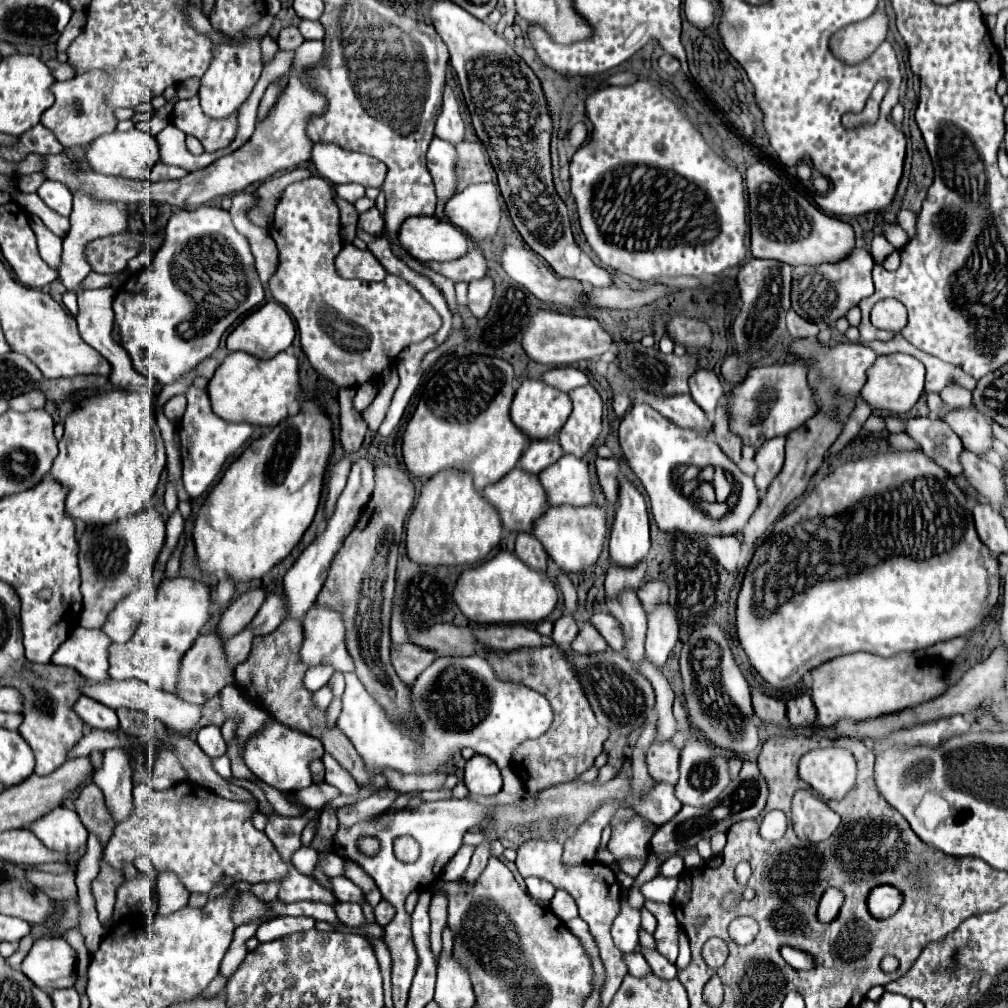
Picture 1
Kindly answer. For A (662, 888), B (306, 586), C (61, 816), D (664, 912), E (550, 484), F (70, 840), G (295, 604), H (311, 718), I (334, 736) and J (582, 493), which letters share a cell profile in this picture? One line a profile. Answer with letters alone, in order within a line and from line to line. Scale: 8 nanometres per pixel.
A
B G
C F
D
E J
H I

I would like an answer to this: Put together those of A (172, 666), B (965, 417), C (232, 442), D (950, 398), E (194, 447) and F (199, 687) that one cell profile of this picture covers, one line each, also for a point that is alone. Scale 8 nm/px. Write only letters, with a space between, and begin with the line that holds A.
A
B
C E
D
F

